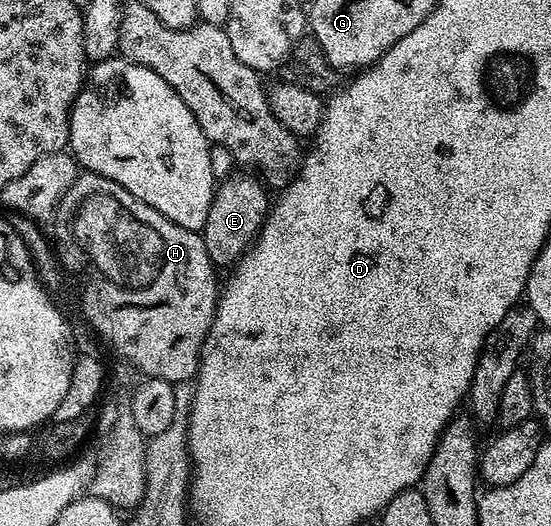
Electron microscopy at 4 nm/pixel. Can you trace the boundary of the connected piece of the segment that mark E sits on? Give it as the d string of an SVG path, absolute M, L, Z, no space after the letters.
M251 173L232 174L216 186L215 196L209 205L209 217L205 217L201 232L205 249L216 268L227 269L238 263L240 257L259 238L269 210L266 190L268 191L268 188Z

